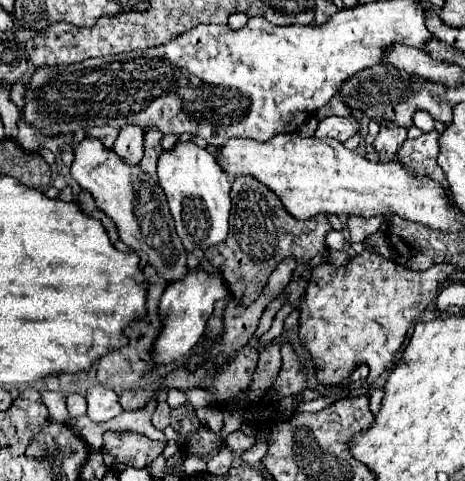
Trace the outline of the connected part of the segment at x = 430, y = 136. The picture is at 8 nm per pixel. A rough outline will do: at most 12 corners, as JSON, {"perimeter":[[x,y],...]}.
{"perimeter":[[438,131],[406,139],[398,159],[448,189],[438,157]]}

